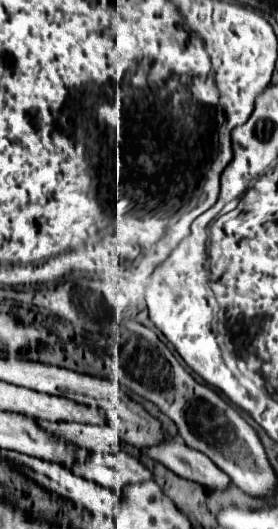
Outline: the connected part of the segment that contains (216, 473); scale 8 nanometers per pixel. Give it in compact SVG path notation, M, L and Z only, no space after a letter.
M176 440L168 442L168 446L156 446L156 450L144 450L144 452L154 460L158 460L160 464L164 464L166 468L172 468L174 474L198 482L202 486L208 486L208 490L226 490L232 484L230 476L218 470L208 460L208 456Z

